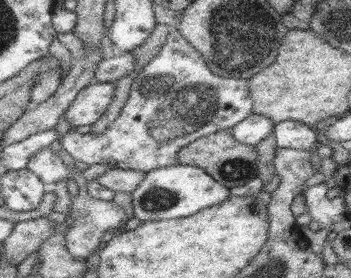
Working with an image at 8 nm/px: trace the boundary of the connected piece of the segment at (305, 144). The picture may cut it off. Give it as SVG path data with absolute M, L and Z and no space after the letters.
M285 120L274 126L276 147L293 150L308 150L317 144L317 130L305 123Z

